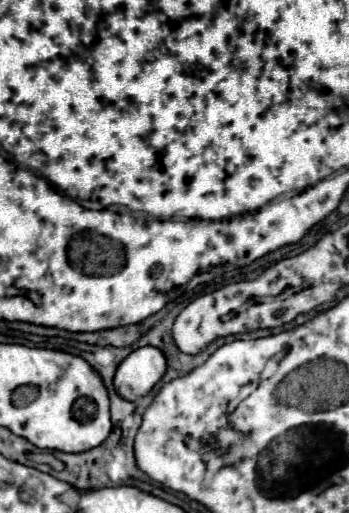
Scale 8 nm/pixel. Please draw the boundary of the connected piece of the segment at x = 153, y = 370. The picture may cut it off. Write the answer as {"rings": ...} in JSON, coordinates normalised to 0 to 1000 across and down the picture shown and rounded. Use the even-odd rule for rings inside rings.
{"rings":[[[441,674],[378,682],[332,717],[327,756],[361,780],[418,772],[476,725],[476,698]]]}

